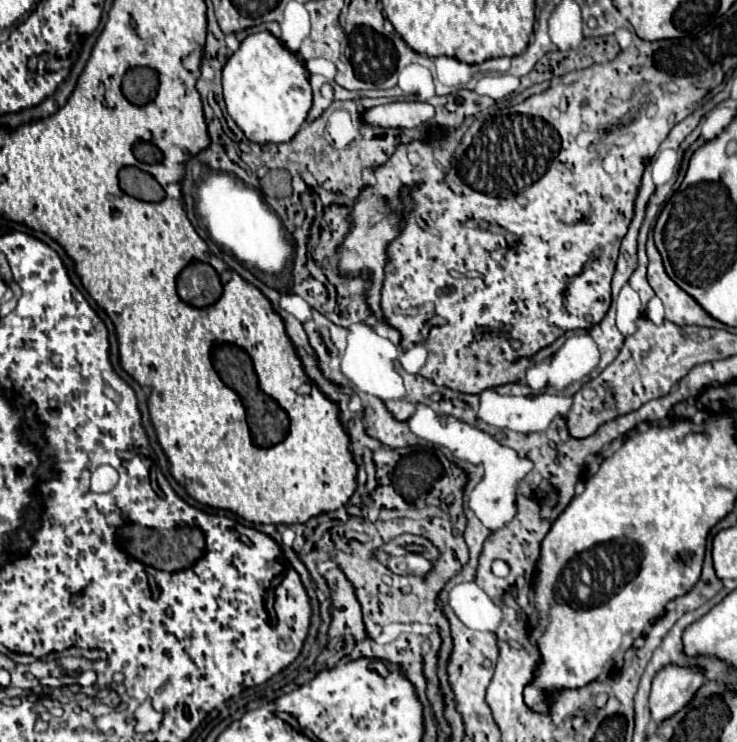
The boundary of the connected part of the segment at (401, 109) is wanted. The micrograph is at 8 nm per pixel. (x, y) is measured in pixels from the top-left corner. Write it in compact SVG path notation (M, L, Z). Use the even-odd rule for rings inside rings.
M390 102L362 112L362 122L376 128L416 128L434 118L428 102Z

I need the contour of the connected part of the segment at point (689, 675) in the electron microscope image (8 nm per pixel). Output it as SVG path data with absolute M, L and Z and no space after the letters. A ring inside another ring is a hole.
M666 664L658 670L652 680L650 692L650 712L652 720L660 724L664 718L670 718L692 700L692 694L702 686L706 680L700 668L682 668L678 664Z

